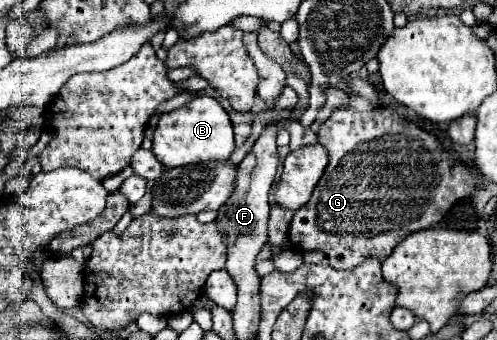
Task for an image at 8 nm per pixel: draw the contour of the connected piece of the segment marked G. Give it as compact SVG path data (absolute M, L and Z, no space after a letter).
M374 108L370 112L336 110L332 118L322 124L318 142L328 148L330 162L308 204L294 212L288 238L300 252L322 250L330 266L338 266L336 270L350 270L370 256L384 262L400 240L438 224L456 202L472 198L480 184L478 170L470 170L466 162L452 162L440 148L436 136L404 120L392 108Z

